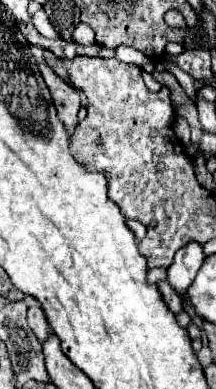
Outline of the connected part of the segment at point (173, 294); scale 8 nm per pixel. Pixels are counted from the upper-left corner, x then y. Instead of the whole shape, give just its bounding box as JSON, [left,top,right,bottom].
[159,279,183,313]

